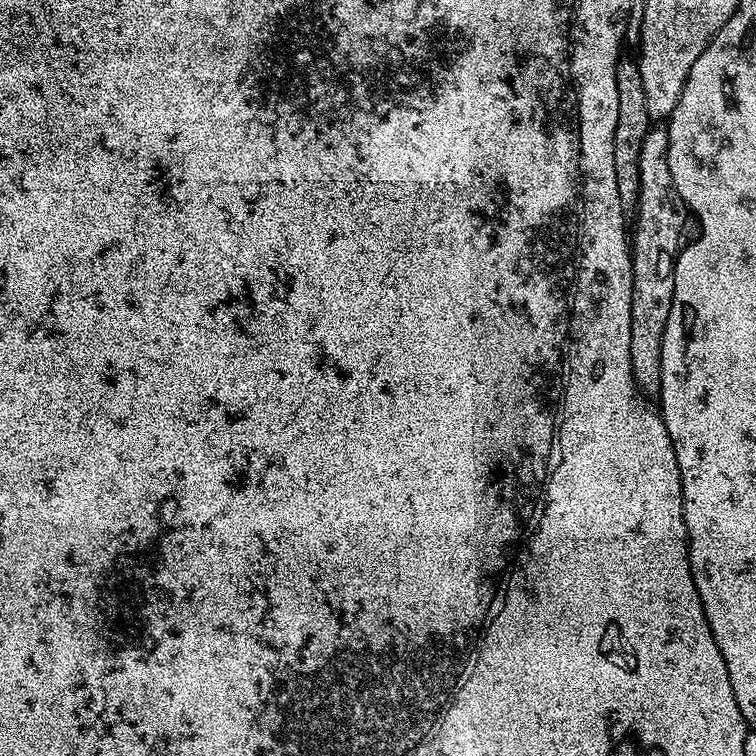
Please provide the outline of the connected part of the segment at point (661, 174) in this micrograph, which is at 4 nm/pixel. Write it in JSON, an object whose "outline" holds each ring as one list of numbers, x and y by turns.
{"outline":[[664,126,649,127,646,138,642,138,642,150,638,154,638,202,634,209,636,221,630,224,630,247,632,250,632,305,630,306,630,370,634,374,634,382,637,389,645,397,652,398,660,391,660,379,662,378,662,366,660,359,662,358,662,334,666,330,666,318,670,318,670,306,674,302,674,266,676,265,676,257,682,247,682,239,680,240,680,231,684,228,684,216,686,217,686,209,684,200,678,194,678,190,674,186,674,178,670,178,670,138,668,137,668,129]]}

